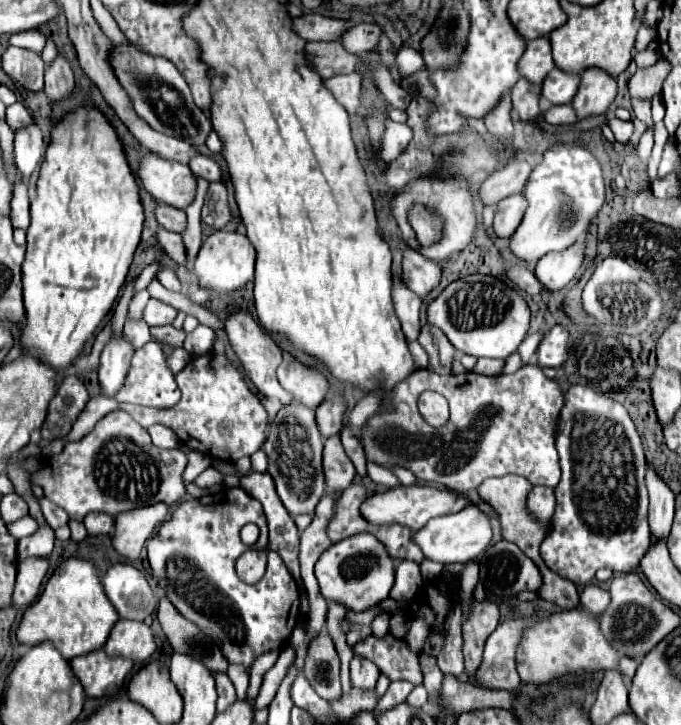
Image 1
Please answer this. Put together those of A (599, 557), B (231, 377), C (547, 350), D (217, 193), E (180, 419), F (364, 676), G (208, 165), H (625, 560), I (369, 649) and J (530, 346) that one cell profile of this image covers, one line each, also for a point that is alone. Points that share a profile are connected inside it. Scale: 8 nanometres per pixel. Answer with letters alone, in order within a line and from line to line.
A H
B E
C
D
F
G
I
J

